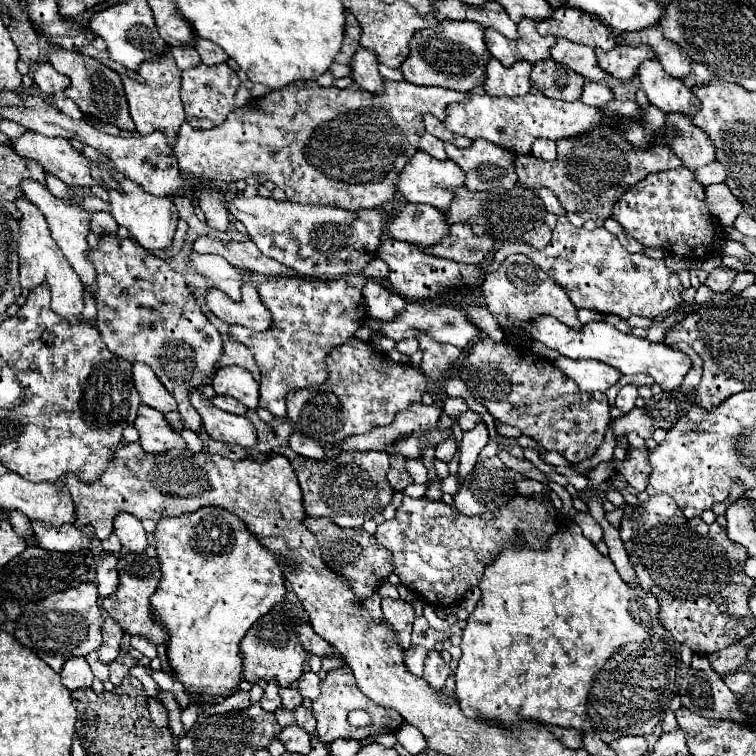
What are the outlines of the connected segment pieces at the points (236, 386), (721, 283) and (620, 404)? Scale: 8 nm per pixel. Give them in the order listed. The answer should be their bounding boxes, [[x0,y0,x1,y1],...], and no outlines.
[[212,367,258,409],[706,267,738,293],[616,385,638,413]]

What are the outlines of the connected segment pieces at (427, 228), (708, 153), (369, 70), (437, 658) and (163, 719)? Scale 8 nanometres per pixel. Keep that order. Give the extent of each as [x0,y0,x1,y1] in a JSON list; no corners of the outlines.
[[386,203,448,245],[666,113,714,171],[350,47,384,93],[422,651,450,691],[148,699,168,727]]

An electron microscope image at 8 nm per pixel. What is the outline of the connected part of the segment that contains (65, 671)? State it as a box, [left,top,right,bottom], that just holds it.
[60,657,94,691]

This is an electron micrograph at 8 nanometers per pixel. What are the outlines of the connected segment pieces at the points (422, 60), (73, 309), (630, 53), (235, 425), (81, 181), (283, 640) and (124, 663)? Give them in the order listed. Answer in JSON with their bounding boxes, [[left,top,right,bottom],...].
[[398,21,490,93],[16,197,82,317],[596,45,654,79],[190,389,256,447],[10,131,96,187],[240,609,306,687],[108,657,140,687]]

